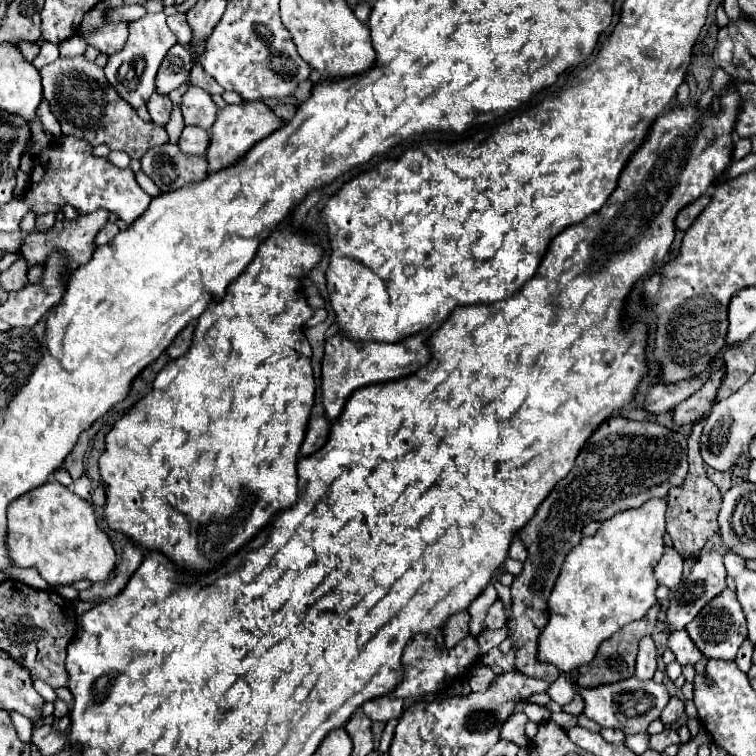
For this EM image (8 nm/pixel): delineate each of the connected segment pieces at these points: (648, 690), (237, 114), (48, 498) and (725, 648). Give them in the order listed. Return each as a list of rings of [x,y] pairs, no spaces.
[[[629,678],[605,686],[597,686],[591,690],[581,690],[581,696],[585,700],[585,716],[595,720],[601,728],[619,728],[625,734],[639,734],[647,732],[647,726],[659,718],[661,710],[665,708],[669,700],[669,692],[663,684],[655,684],[653,680],[639,680]]]
[[[243,102],[241,106],[227,104],[223,110],[217,112],[217,120],[211,126],[211,146],[207,150],[209,174],[223,170],[223,168],[231,166],[233,162],[237,162],[257,140],[269,136],[279,126],[281,126],[281,120],[263,102]]]
[[[45,482],[9,504],[7,550],[19,568],[35,568],[49,586],[79,580],[103,582],[115,570],[115,550],[109,536],[99,530],[95,510],[59,482]]]
[[[723,590],[719,596],[715,596],[715,600],[711,600],[711,604],[707,604],[707,608],[703,608],[703,612],[699,612],[699,616],[695,616],[685,630],[707,658],[735,660],[739,646],[747,640],[747,622],[733,590]]]

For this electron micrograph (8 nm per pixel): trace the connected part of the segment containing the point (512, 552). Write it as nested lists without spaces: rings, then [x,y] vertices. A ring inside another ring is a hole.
[[[519,538],[513,540],[513,544],[511,544],[511,548],[509,548],[509,558],[521,560],[521,562],[527,560],[527,546],[525,546]]]

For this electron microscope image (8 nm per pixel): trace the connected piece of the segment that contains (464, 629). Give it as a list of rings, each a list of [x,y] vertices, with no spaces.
[[[463,612],[461,616],[453,616],[451,624],[447,624],[447,648],[455,646],[467,632],[469,632],[469,614]]]

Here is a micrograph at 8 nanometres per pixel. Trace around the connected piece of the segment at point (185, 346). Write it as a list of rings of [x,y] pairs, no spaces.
[[[195,322],[187,324],[187,328],[175,338],[175,344],[171,344],[171,348],[167,348],[167,354],[169,354],[171,358],[179,358],[179,356],[183,356],[183,354],[191,348],[193,332],[195,332]]]

